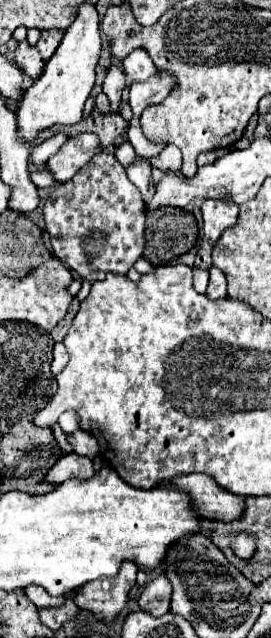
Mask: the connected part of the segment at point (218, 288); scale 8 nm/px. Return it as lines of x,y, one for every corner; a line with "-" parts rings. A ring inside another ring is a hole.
210,267
210,283
206,295
210,299
222,299
226,295
226,275
218,267

